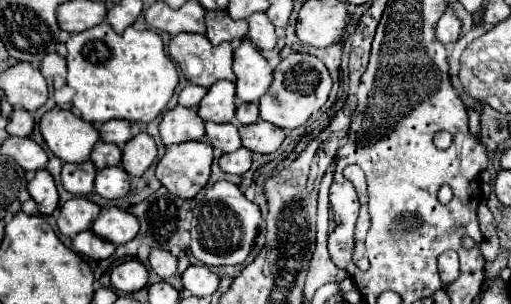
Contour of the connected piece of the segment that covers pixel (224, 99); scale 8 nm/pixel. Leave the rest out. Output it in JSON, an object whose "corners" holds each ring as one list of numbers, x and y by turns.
{"corners":[[229,80,215,82,199,104,199,116,203,120,225,124,235,116,235,84]]}

